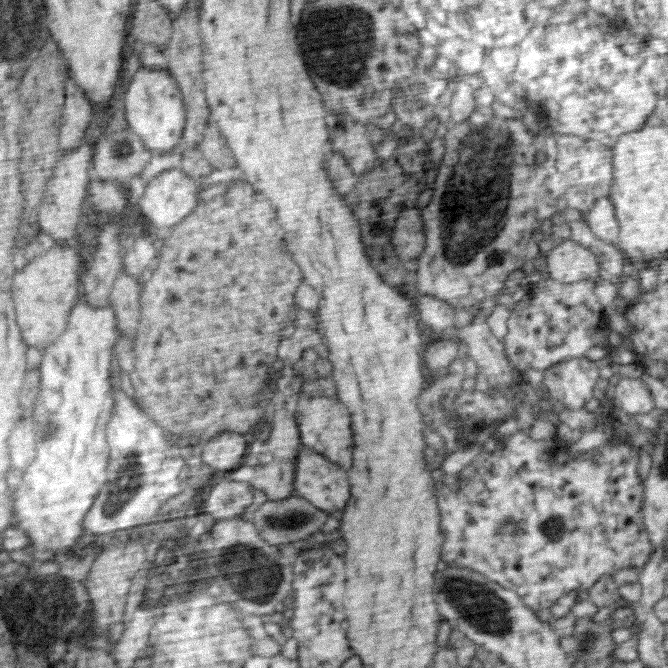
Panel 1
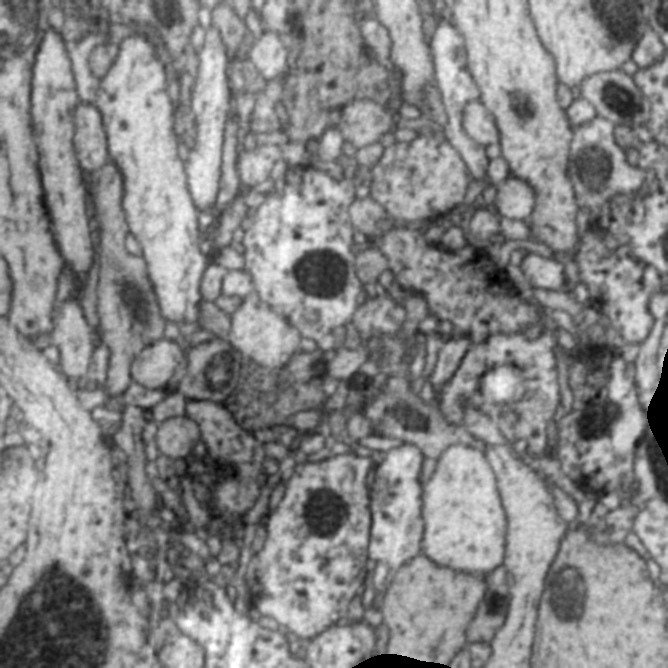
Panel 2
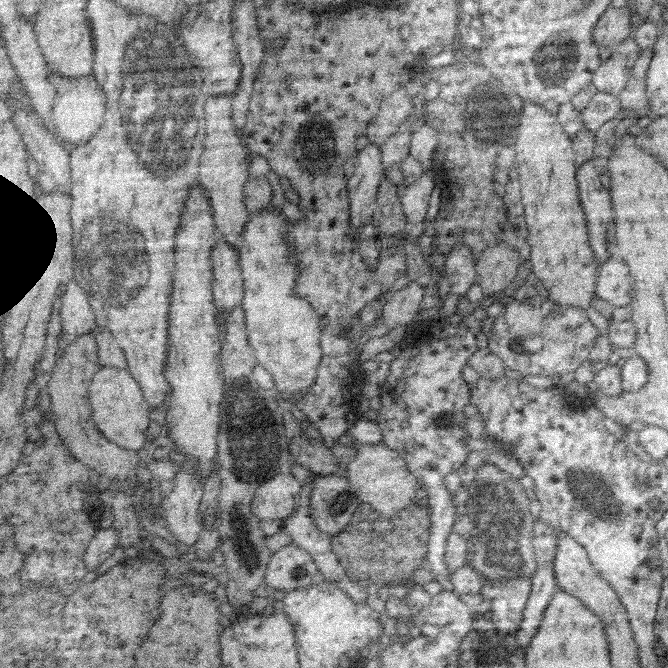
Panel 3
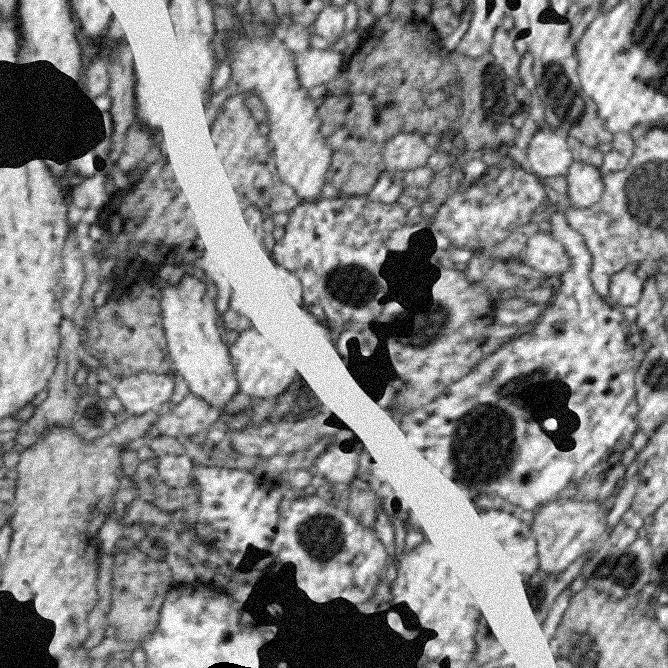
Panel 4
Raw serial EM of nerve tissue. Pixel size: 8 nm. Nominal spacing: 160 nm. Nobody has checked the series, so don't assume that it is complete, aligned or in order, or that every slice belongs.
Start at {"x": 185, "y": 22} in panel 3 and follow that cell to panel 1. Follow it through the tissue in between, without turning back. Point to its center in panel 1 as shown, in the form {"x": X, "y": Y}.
{"x": 156, "y": 112}

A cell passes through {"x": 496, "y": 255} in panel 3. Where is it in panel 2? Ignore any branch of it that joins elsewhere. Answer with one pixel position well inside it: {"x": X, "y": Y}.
{"x": 362, "y": 124}

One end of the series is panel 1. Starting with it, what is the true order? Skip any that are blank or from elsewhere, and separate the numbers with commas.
1, 4, 2, 3

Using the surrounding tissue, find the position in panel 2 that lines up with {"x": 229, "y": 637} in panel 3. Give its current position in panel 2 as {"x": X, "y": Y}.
{"x": 128, "y": 502}

